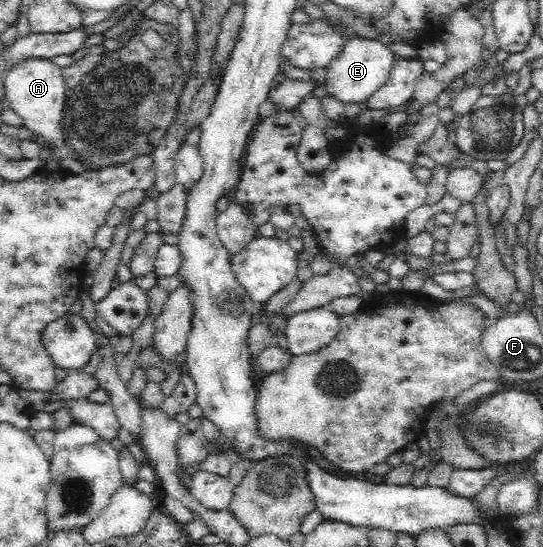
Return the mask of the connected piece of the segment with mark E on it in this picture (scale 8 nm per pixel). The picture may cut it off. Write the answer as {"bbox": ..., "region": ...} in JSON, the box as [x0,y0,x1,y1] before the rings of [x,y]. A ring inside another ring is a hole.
{"bbox":[328,37,402,105],"region":[[[361,37],[351,39],[345,45],[340,57],[337,57],[329,67],[330,87],[328,87],[328,96],[335,97],[340,102],[361,105],[387,83],[391,73],[402,60],[397,51],[389,43],[383,43],[381,39]]]}

